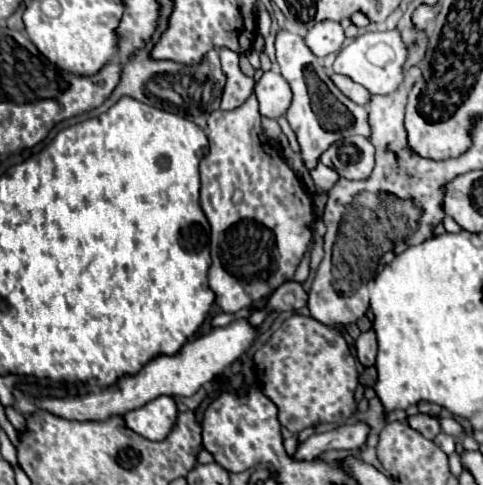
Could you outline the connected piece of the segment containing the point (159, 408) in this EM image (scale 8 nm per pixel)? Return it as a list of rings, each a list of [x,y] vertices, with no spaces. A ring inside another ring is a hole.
[[[156,397],[154,401],[148,401],[142,409],[134,409],[124,415],[126,427],[134,433],[150,439],[150,441],[162,441],[170,429],[174,427],[178,409],[172,397]]]

